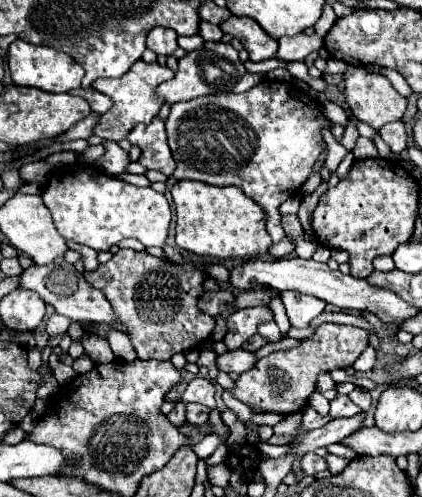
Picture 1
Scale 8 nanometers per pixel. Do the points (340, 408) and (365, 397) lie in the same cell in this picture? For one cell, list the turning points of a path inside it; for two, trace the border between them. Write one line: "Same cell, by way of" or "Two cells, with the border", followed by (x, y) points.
Two cells, with the border (349, 395), (349, 398), (357, 406), (359, 406), (359, 408), (362, 411)

